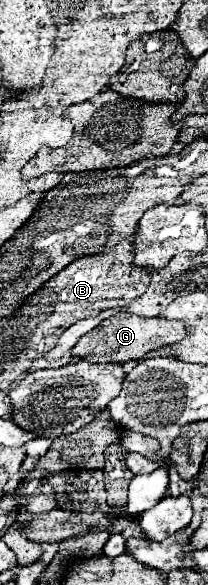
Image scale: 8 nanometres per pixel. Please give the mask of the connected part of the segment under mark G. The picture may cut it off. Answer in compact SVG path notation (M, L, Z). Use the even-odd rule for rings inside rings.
M119 311L111 319L105 319L93 331L83 335L75 347L73 357L85 359L89 363L125 363L131 359L141 359L143 353L151 349L159 349L165 345L173 345L185 337L185 323L183 321L169 321L169 319L145 319L133 313Z

